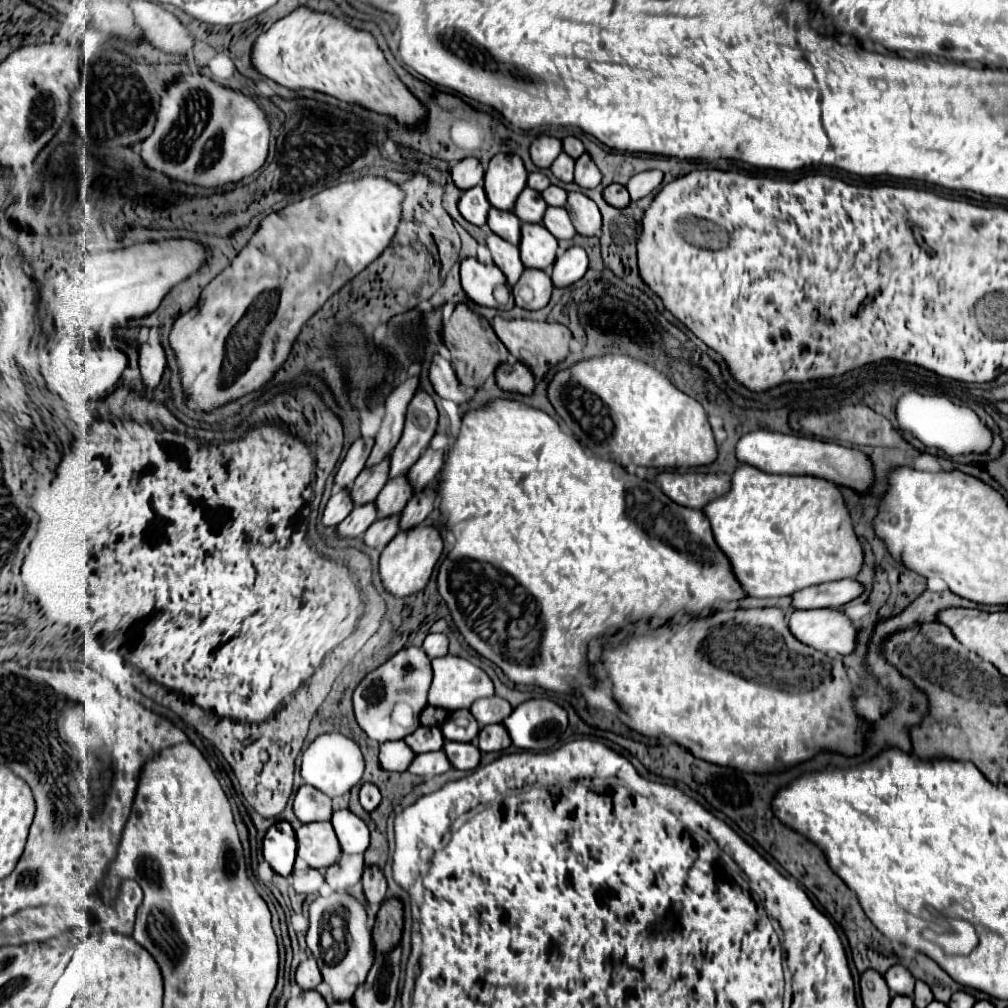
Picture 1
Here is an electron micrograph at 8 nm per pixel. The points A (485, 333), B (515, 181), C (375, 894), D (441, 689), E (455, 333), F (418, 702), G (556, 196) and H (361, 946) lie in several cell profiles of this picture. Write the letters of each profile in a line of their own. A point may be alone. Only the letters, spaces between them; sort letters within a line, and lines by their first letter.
A E
B
C
D
F
G
H

